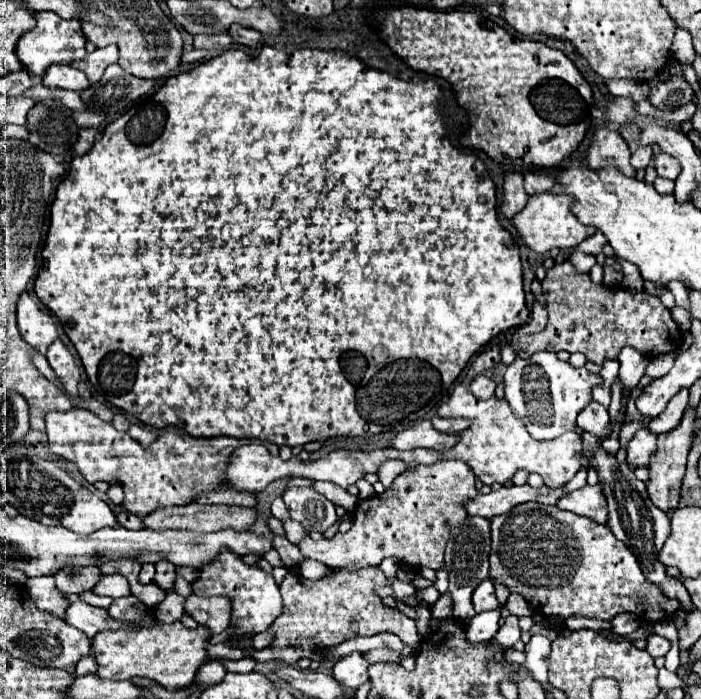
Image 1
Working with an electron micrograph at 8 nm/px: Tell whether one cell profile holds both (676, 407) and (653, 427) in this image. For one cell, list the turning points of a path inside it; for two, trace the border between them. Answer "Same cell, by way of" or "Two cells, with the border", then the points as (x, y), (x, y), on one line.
Same cell, by way of (661, 425)

